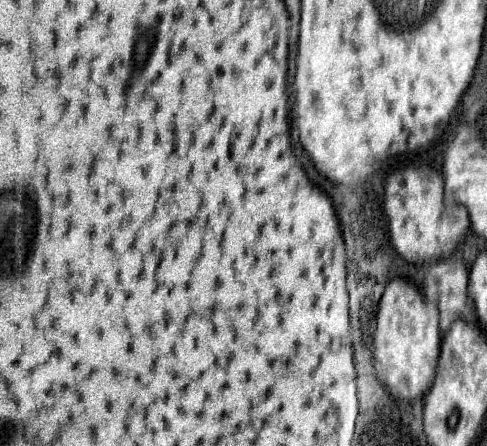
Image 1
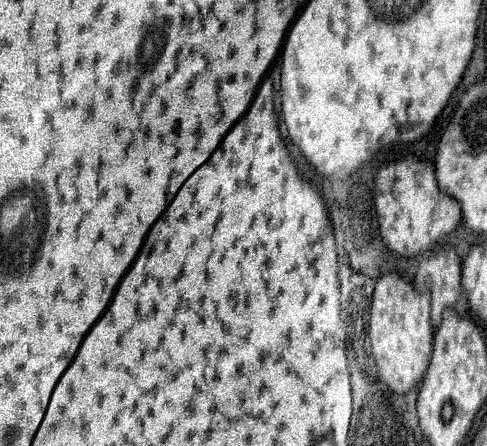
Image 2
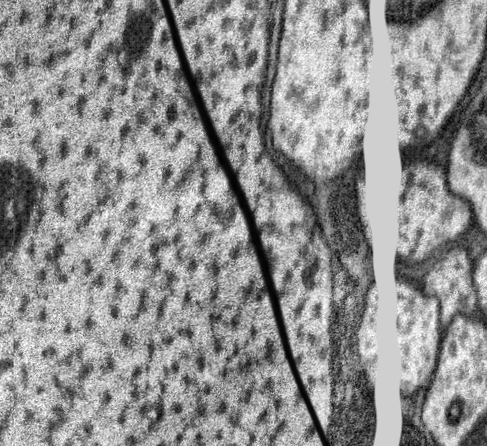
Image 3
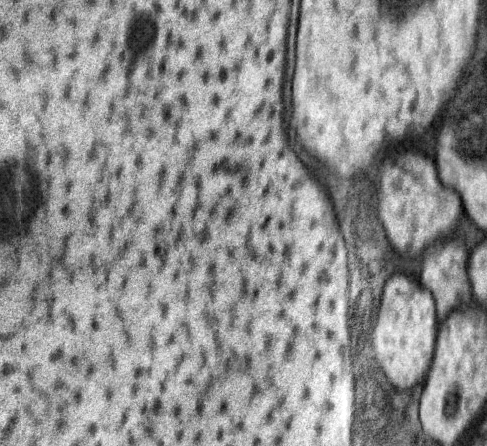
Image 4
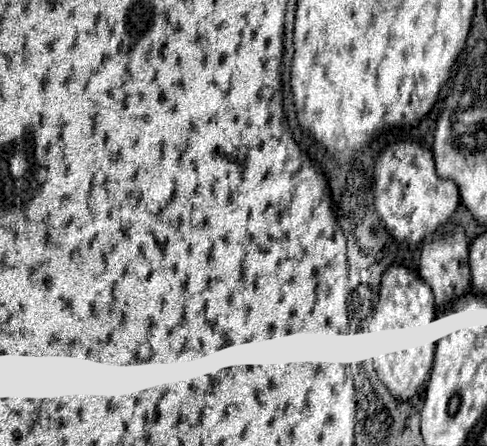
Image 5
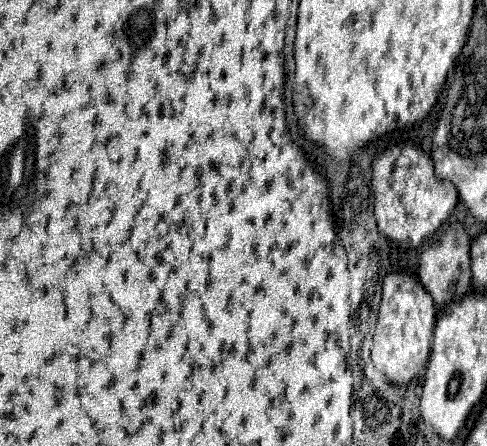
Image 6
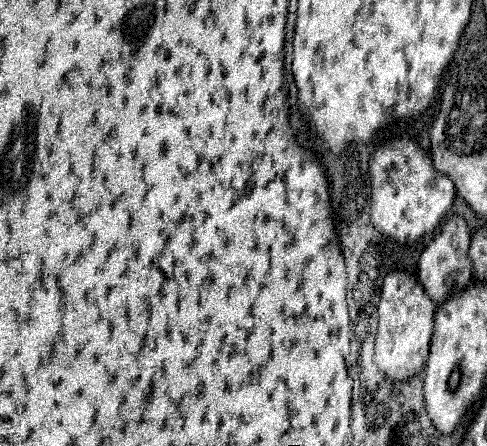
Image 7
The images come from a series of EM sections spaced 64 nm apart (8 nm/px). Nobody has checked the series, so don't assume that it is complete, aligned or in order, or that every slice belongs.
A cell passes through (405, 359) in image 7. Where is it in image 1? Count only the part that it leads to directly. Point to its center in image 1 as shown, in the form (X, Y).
(407, 342)

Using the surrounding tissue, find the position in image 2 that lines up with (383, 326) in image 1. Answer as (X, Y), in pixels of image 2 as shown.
(376, 322)

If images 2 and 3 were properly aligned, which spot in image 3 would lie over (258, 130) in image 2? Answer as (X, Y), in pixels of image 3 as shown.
(245, 141)

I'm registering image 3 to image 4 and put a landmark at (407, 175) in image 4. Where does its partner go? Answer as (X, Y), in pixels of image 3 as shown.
(414, 179)

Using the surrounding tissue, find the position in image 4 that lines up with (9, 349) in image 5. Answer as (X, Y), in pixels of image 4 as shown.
(11, 368)

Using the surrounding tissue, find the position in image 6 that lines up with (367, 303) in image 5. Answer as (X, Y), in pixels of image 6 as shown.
(368, 314)

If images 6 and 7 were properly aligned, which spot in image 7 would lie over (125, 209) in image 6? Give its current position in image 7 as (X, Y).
(125, 209)

